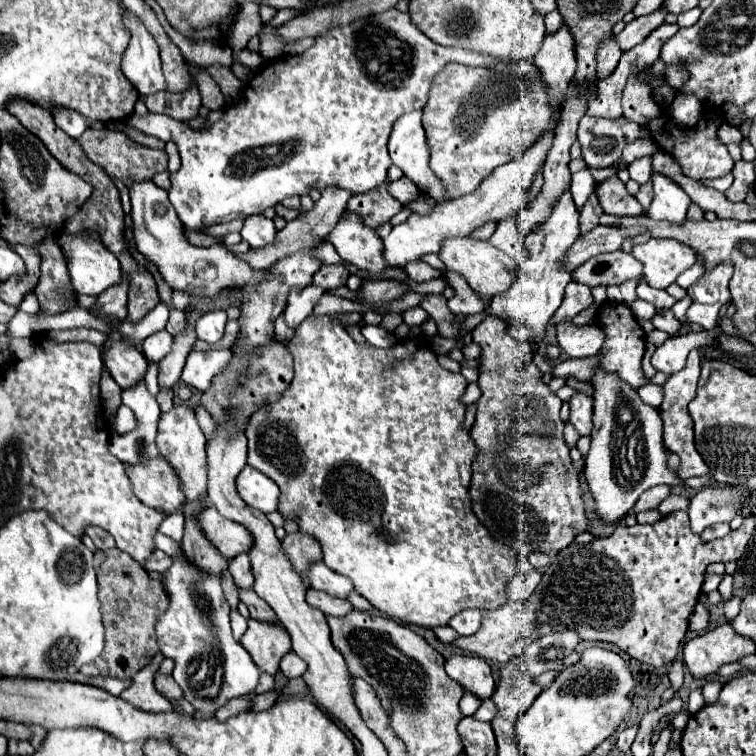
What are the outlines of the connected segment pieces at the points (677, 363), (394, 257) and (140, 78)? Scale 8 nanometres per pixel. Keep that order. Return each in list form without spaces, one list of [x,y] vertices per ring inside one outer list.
[[[729,300],[720,310],[716,327],[712,330],[703,330],[699,332],[690,332],[678,338],[668,338],[662,346],[656,348],[656,352],[652,354],[652,366],[658,372],[671,375],[676,373],[686,364],[687,356],[692,348],[700,348],[700,346],[712,346],[718,348],[722,329],[720,319],[725,315],[727,308],[732,304]]]
[[[552,132],[542,136],[542,140],[538,140],[538,144],[528,148],[526,154],[522,154],[520,158],[498,166],[472,194],[436,204],[436,208],[428,216],[412,214],[404,224],[392,228],[392,232],[384,238],[384,258],[388,260],[388,264],[404,266],[410,260],[420,260],[422,254],[430,254],[430,252],[436,254],[446,238],[468,236],[472,230],[480,228],[490,220],[500,222],[512,216],[514,212],[522,210],[526,206],[526,200],[522,198],[530,188],[534,174],[542,170],[542,160],[546,160],[546,152],[550,150],[550,144],[552,144]]]
[[[132,12],[126,16],[126,26],[132,32],[130,46],[122,60],[122,70],[126,78],[134,84],[140,94],[156,94],[166,92],[166,80],[160,68],[158,44],[150,36],[150,32],[142,26],[140,18]]]

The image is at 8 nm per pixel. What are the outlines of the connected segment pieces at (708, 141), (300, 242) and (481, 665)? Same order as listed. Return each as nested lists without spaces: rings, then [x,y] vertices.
[[[660,108],[660,116],[654,118],[654,120],[650,120],[650,122],[646,124],[646,130],[650,132],[650,138],[656,142],[656,146],[658,146],[662,152],[670,154],[670,156],[680,164],[682,172],[684,172],[688,178],[692,178],[692,180],[712,180],[712,178],[720,178],[720,176],[728,174],[728,172],[732,170],[732,166],[734,166],[734,160],[730,158],[726,146],[724,146],[724,144],[720,142],[720,138],[718,138],[718,128],[722,126],[722,122],[724,122],[722,118],[712,120],[712,118],[702,116],[702,118],[698,120],[698,130],[680,128],[680,126],[672,120],[668,108]]]
[[[326,188],[326,190],[322,192],[320,200],[314,204],[314,208],[312,208],[310,212],[300,214],[296,220],[288,222],[288,224],[276,234],[276,240],[274,240],[272,244],[266,244],[266,246],[262,246],[262,248],[258,248],[258,250],[250,250],[250,252],[246,252],[246,254],[238,254],[238,258],[242,258],[244,262],[248,262],[254,270],[262,270],[262,268],[266,270],[266,268],[270,268],[272,264],[276,264],[278,260],[282,260],[282,258],[286,258],[286,256],[290,256],[290,254],[302,250],[302,248],[310,248],[312,244],[316,244],[316,242],[320,242],[320,240],[326,240],[326,236],[332,232],[334,224],[338,224],[340,216],[344,214],[350,196],[352,196],[352,192],[346,192],[346,190],[342,190],[342,188]]]
[[[452,656],[450,660],[446,660],[446,674],[466,692],[472,692],[480,700],[490,698],[494,692],[494,678],[490,666],[478,656]]]

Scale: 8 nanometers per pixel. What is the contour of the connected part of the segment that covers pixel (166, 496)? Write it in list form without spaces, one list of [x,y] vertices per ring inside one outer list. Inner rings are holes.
[[[162,458],[144,464],[126,464],[126,476],[132,482],[134,496],[146,506],[172,514],[184,504],[178,476]]]

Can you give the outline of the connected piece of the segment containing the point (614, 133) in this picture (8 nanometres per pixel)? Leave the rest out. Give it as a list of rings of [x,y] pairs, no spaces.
[[[584,116],[578,126],[578,142],[588,168],[606,168],[622,158],[626,144],[640,138],[640,126],[622,116],[622,120],[606,120]]]

